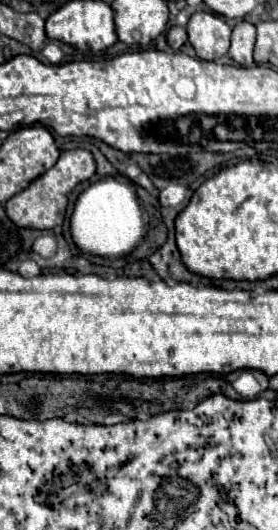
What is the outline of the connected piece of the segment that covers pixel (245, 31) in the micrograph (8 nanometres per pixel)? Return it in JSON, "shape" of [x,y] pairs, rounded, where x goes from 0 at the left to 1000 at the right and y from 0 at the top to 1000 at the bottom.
{"shape":[[[867,40],[860,47],[845,47],[831,66],[824,108],[867,126],[910,126],[917,123],[910,85],[917,85],[917,47],[903,47],[896,40]]]}

